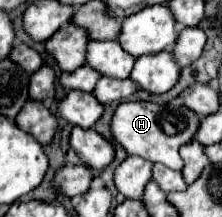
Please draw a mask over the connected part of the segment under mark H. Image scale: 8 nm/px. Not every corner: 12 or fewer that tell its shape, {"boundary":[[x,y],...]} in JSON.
{"boundary":[[179,100],[121,102],[115,140],[181,170],[201,118]]}

